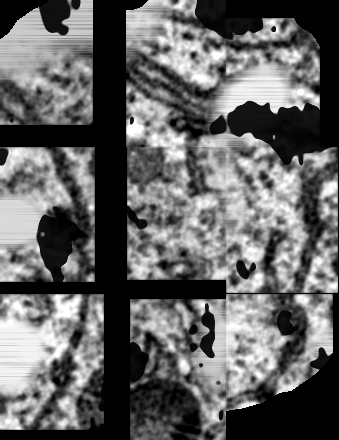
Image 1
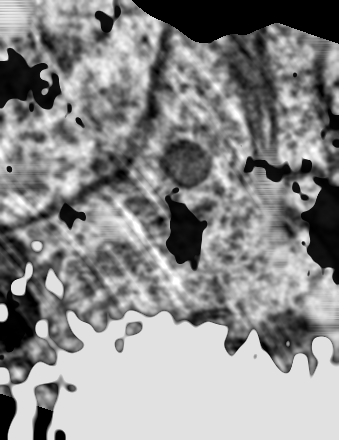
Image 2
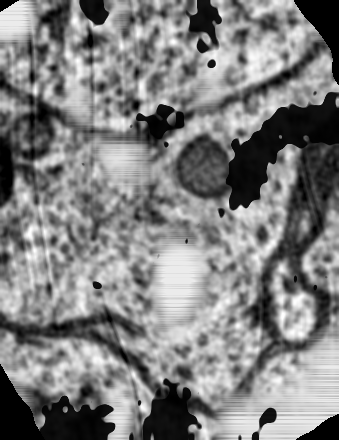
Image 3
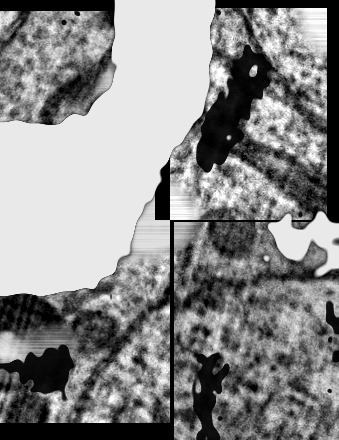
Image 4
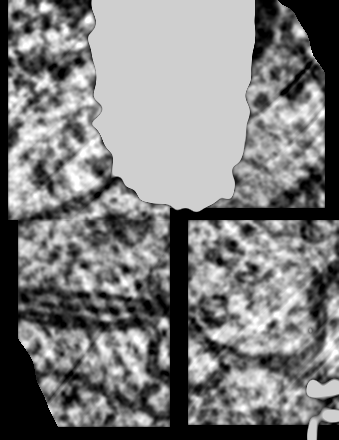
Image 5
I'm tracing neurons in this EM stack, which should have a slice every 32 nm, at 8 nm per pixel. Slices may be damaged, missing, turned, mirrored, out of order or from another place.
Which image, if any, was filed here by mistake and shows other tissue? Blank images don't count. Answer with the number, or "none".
none

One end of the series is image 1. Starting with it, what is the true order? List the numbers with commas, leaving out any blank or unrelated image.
1, 5, 2, 4, 3

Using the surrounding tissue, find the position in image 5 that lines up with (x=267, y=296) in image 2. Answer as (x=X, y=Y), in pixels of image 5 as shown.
(x=294, y=274)

